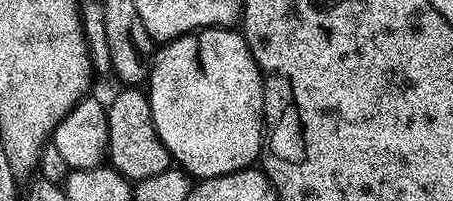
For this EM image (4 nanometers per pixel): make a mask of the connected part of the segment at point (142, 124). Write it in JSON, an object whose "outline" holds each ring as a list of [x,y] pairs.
{"outline":[[[122,87],[119,90],[106,105],[109,164],[131,183],[152,179],[152,175],[160,175],[171,168],[172,158],[156,131],[150,98],[138,87]]]}

